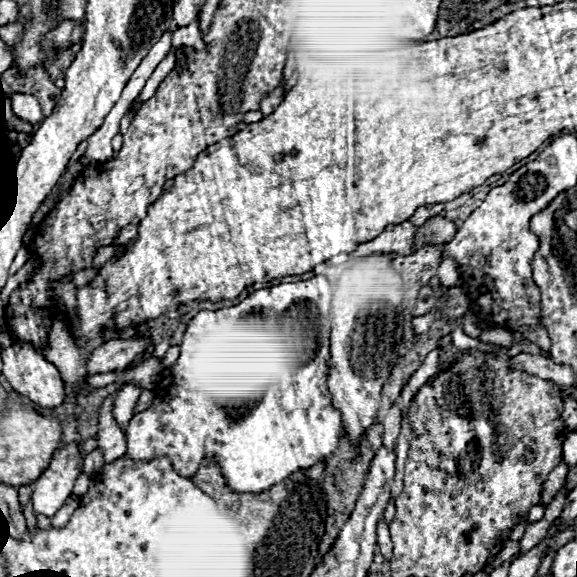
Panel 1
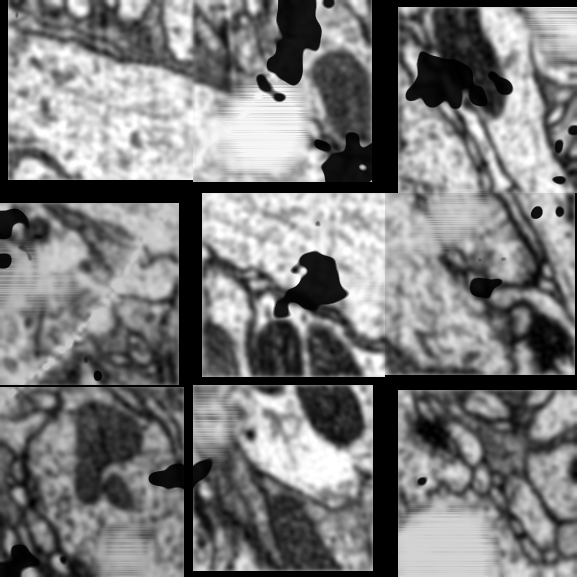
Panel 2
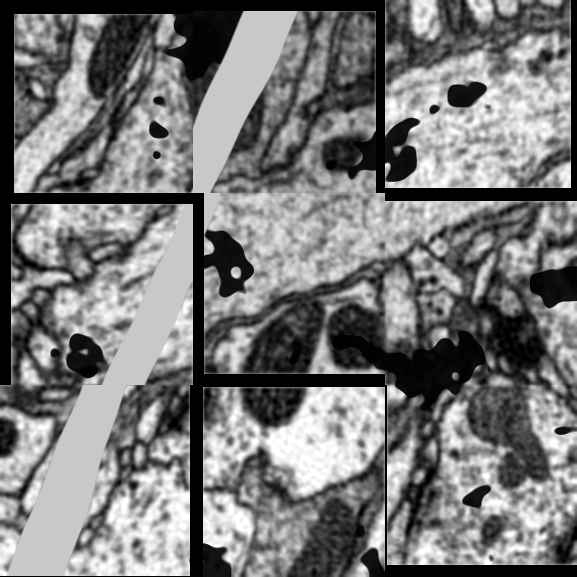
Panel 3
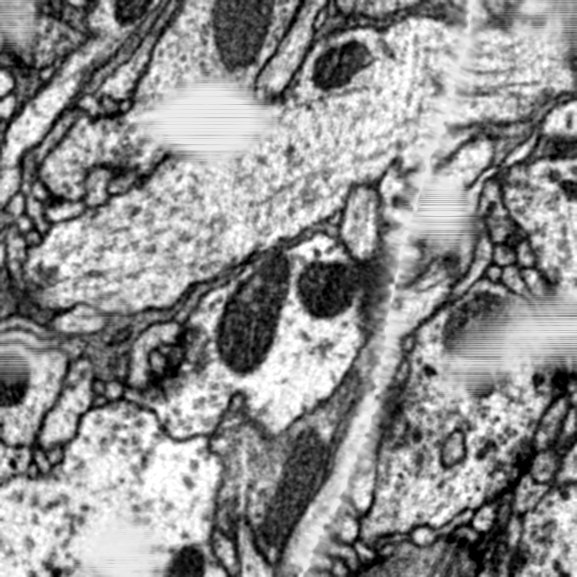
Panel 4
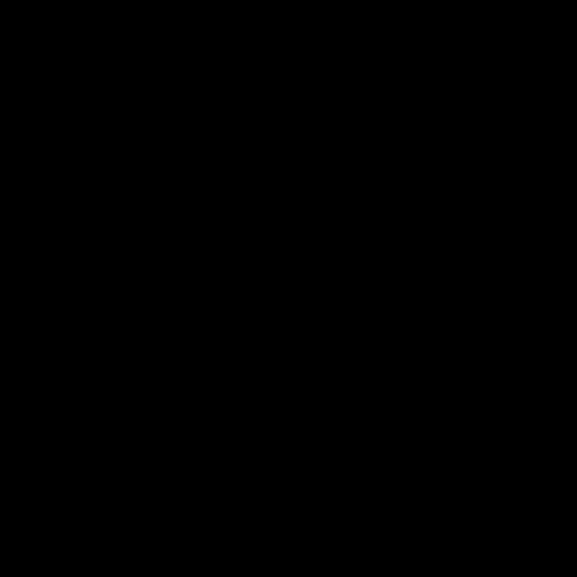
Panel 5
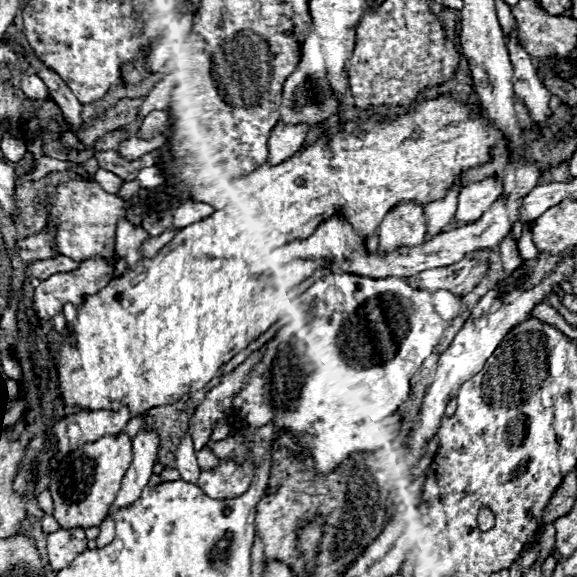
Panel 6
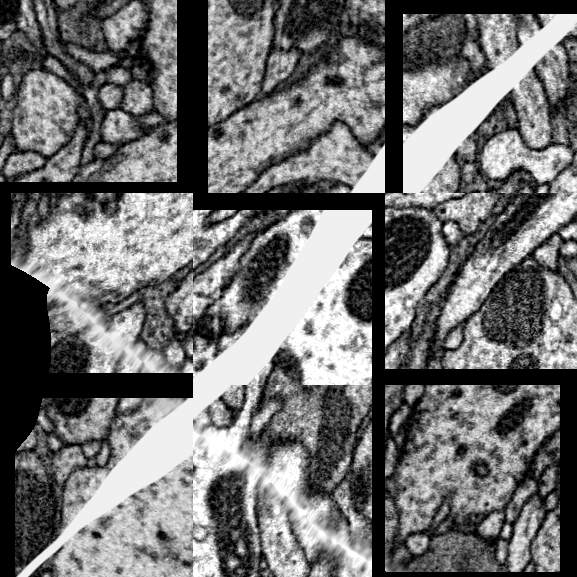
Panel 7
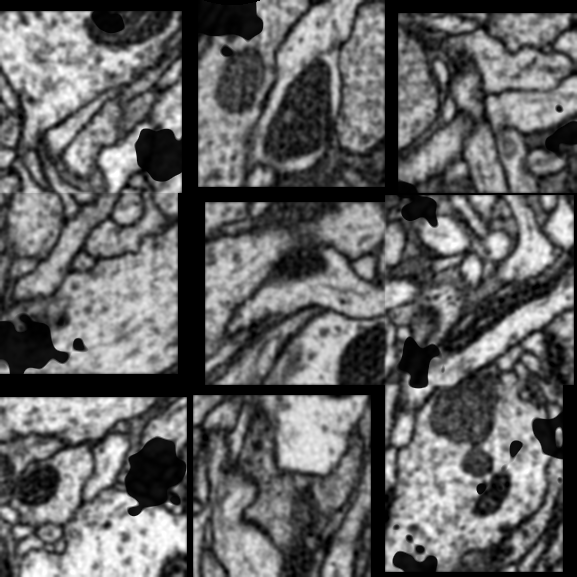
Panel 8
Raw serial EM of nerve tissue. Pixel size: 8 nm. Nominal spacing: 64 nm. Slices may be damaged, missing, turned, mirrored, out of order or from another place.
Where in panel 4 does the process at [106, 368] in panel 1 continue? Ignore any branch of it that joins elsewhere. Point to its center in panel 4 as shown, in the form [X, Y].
[84, 319]

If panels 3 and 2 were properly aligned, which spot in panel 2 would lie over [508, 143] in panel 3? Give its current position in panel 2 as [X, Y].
[96, 144]

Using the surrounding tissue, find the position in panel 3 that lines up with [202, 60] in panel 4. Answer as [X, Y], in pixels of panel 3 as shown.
[178, 122]

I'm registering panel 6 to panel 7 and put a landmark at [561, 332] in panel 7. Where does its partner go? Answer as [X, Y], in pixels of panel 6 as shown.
[560, 386]

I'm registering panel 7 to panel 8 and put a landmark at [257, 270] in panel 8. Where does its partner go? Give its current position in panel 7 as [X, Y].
[262, 149]

